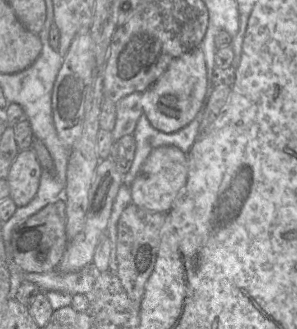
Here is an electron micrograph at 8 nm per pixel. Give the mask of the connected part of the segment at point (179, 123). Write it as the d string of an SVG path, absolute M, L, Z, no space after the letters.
M197 47L173 59L156 82L142 93L144 114L155 129L164 133L177 132L196 117L206 91L206 62L203 51Z

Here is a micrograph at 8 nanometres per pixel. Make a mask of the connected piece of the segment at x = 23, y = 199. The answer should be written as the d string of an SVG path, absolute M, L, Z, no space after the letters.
M32 149L19 151L6 177L10 195L17 207L27 205L36 195L42 168Z

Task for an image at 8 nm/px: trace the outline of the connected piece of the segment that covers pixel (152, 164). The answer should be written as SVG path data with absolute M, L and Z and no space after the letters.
M164 145L151 151L130 186L132 202L141 209L168 213L187 183L188 156L178 147Z

